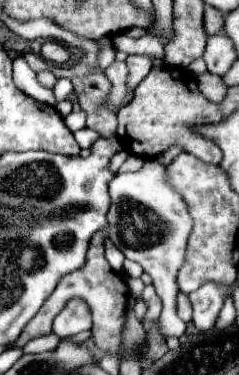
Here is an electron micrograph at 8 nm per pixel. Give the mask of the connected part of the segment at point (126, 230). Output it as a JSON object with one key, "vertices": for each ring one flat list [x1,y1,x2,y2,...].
{"vertices":[[148,158,148,162,132,174,116,174,110,182,112,206,108,212,108,232,114,246,128,258,138,262,146,274,150,274,156,294,162,300,162,314,158,320,160,334,164,338,184,334,184,322,176,314,178,284,176,276,184,264,188,236,192,232,192,216,188,214,188,204,170,186,166,164,158,158]]}

